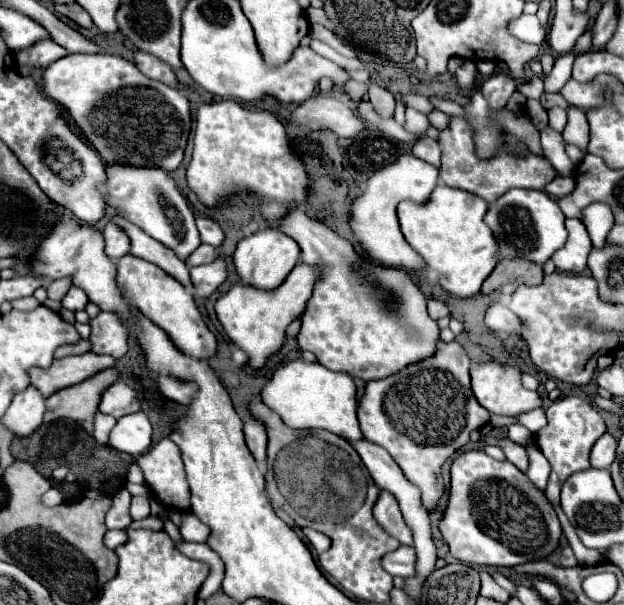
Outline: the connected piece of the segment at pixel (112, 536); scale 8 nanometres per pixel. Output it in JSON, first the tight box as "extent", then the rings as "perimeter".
{"extent":[104,530,128,548],"perimeter":[[[108,530],[104,540],[106,540],[108,548],[116,548],[128,540],[128,534],[126,534],[126,530]]]}

